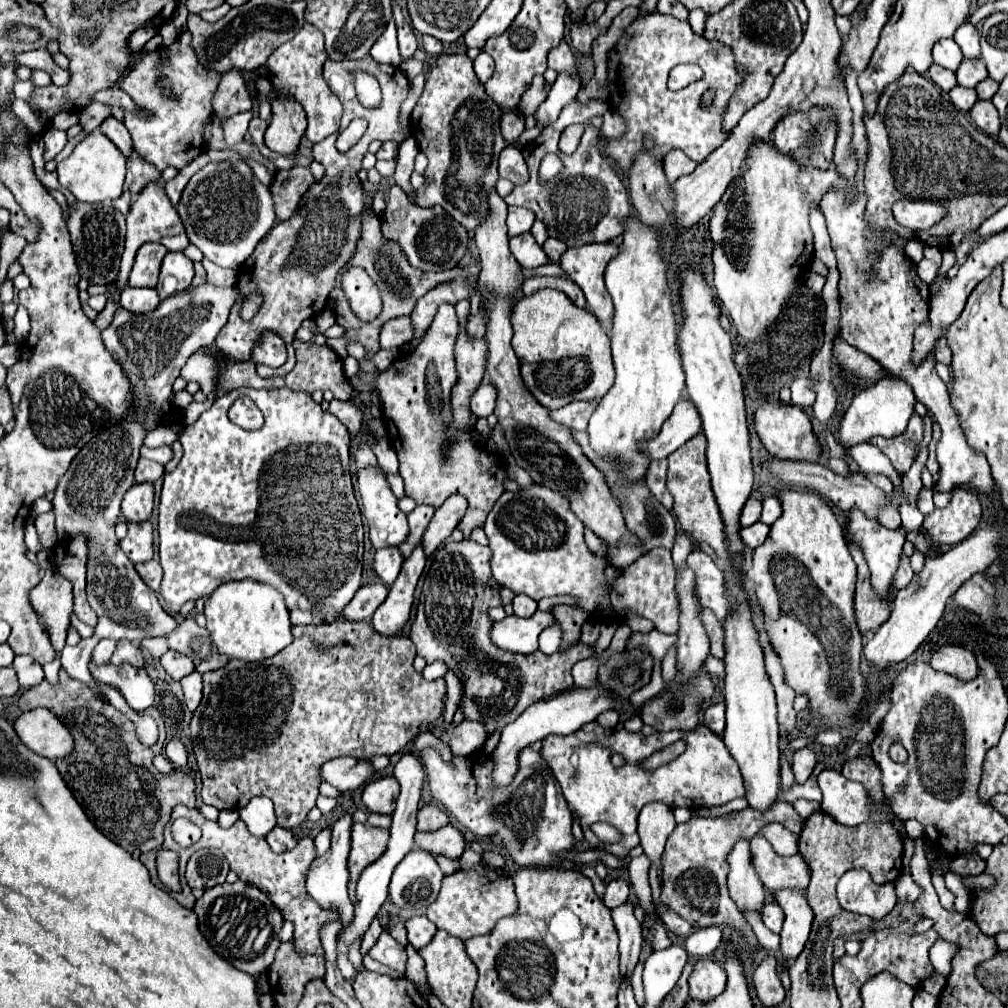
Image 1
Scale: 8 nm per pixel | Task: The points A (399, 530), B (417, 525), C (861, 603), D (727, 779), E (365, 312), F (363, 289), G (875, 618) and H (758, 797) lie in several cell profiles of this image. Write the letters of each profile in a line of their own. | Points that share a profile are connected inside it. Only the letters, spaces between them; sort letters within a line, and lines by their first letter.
A
B
C G
D
E F
H

